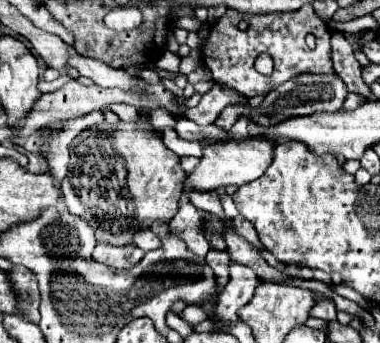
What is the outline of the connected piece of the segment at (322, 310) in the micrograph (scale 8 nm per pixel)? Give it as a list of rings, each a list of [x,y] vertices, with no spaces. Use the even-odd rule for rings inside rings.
[[[321,299],[321,301],[317,301],[313,307],[311,307],[311,311],[309,311],[309,315],[311,317],[319,317],[319,319],[323,319],[323,321],[335,321],[335,303],[333,301],[329,301],[329,299]]]

